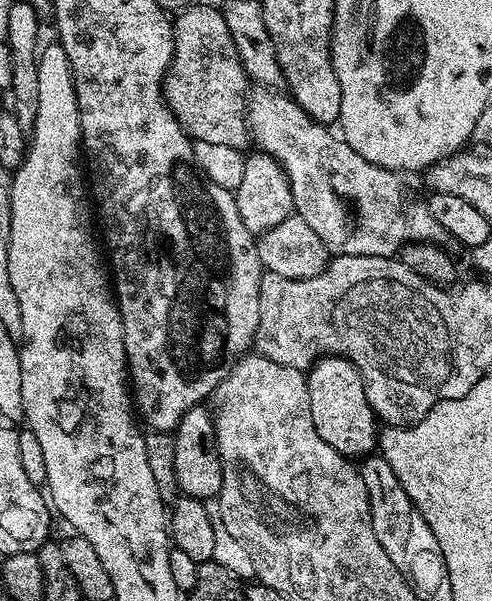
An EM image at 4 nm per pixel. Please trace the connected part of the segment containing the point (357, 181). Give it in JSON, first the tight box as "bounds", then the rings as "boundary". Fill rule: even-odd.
{"bounds":[247,87,448,257],"boundary":[[[260,87],[255,92],[250,93],[247,101],[247,122],[251,133],[252,141],[262,151],[270,154],[275,160],[278,160],[279,165],[287,172],[287,177],[291,183],[293,190],[293,202],[295,203],[294,215],[300,216],[309,224],[310,229],[321,238],[321,242],[327,247],[328,253],[335,256],[386,256],[394,257],[403,246],[407,243],[425,243],[432,242],[435,245],[442,245],[448,239],[447,232],[439,225],[437,218],[433,218],[433,213],[429,211],[424,193],[419,193],[411,184],[406,184],[404,177],[398,172],[377,166],[373,162],[369,162],[365,158],[361,158],[361,154],[357,154],[357,150],[353,150],[353,146],[345,143],[342,135],[331,133],[332,129],[325,124],[318,124],[313,118],[309,118],[309,114],[305,114],[305,110],[301,110],[301,106],[295,100],[292,100],[290,95],[284,94],[279,90]]]}

